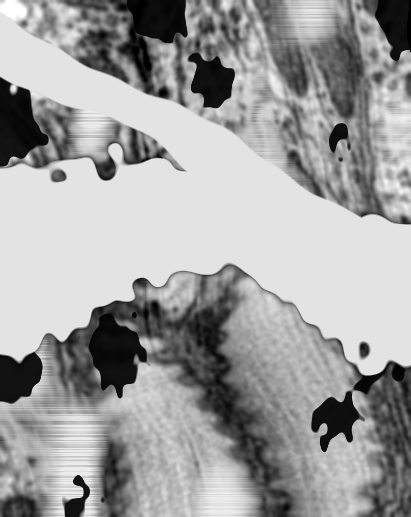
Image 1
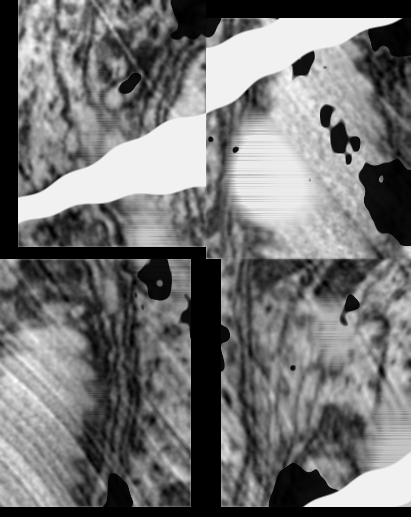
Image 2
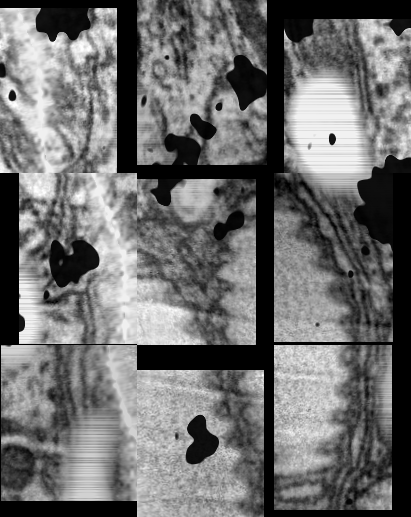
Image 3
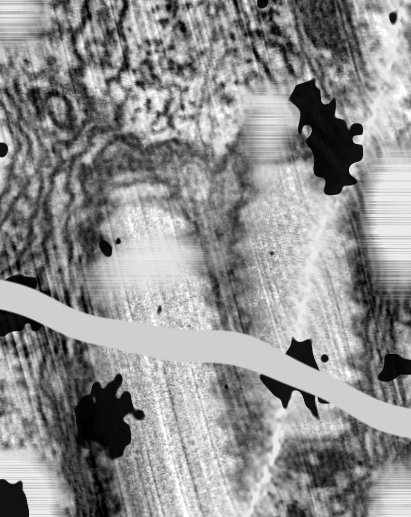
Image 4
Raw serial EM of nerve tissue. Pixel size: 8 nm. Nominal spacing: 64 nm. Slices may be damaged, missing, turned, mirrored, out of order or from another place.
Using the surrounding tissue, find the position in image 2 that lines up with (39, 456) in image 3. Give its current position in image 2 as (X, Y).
(154, 490)

